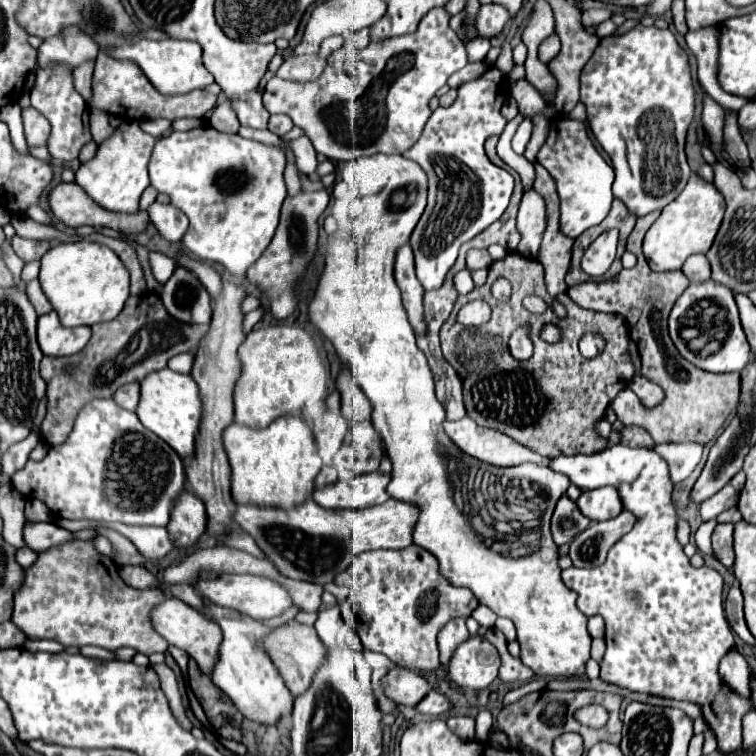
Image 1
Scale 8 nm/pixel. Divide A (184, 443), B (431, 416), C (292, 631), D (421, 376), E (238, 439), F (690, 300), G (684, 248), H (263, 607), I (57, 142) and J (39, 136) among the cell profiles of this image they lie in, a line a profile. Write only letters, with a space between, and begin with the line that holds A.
A
B D
C
E
F
G
H
I
J

